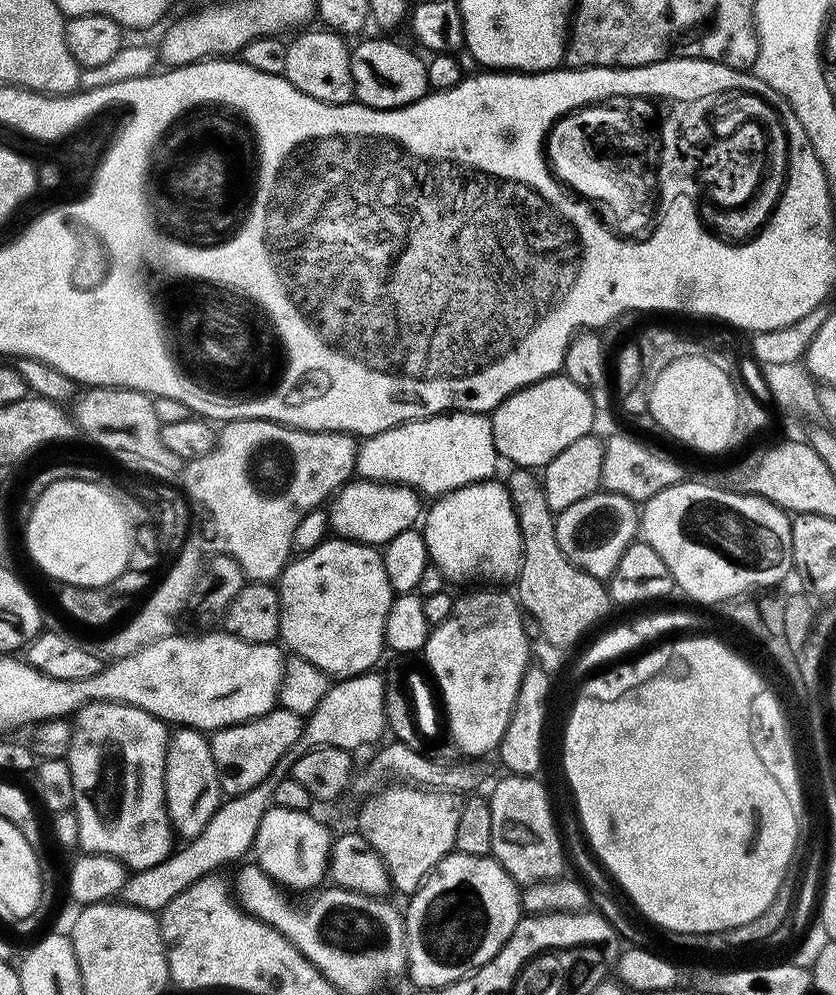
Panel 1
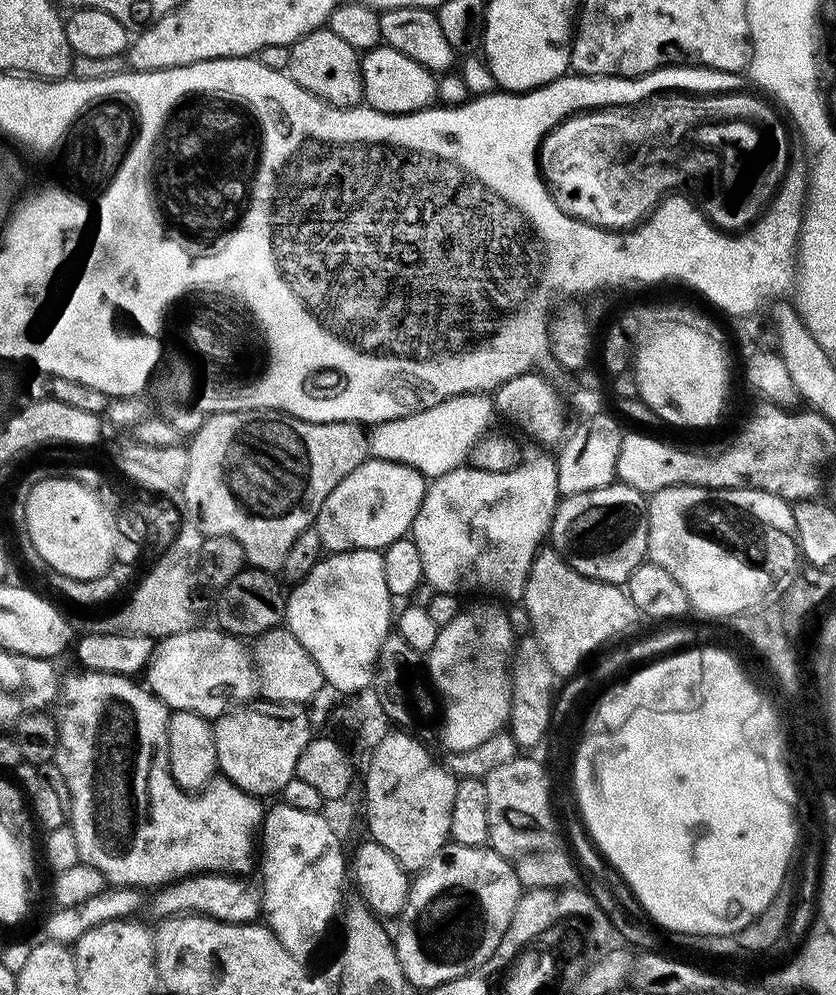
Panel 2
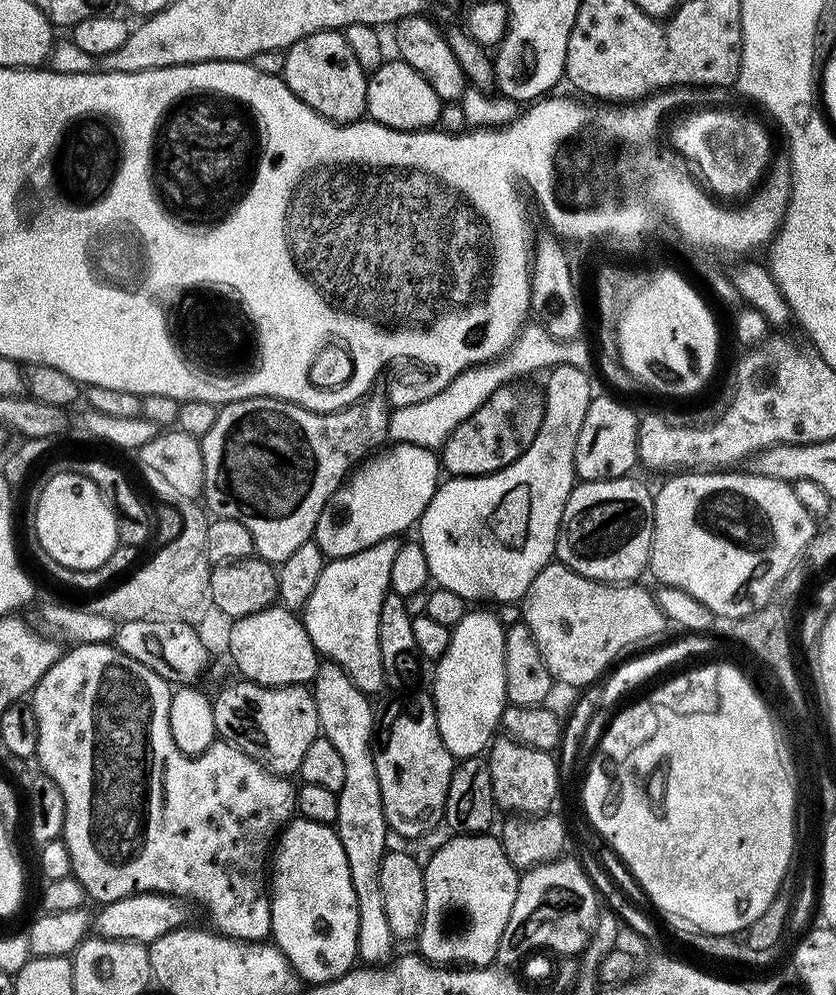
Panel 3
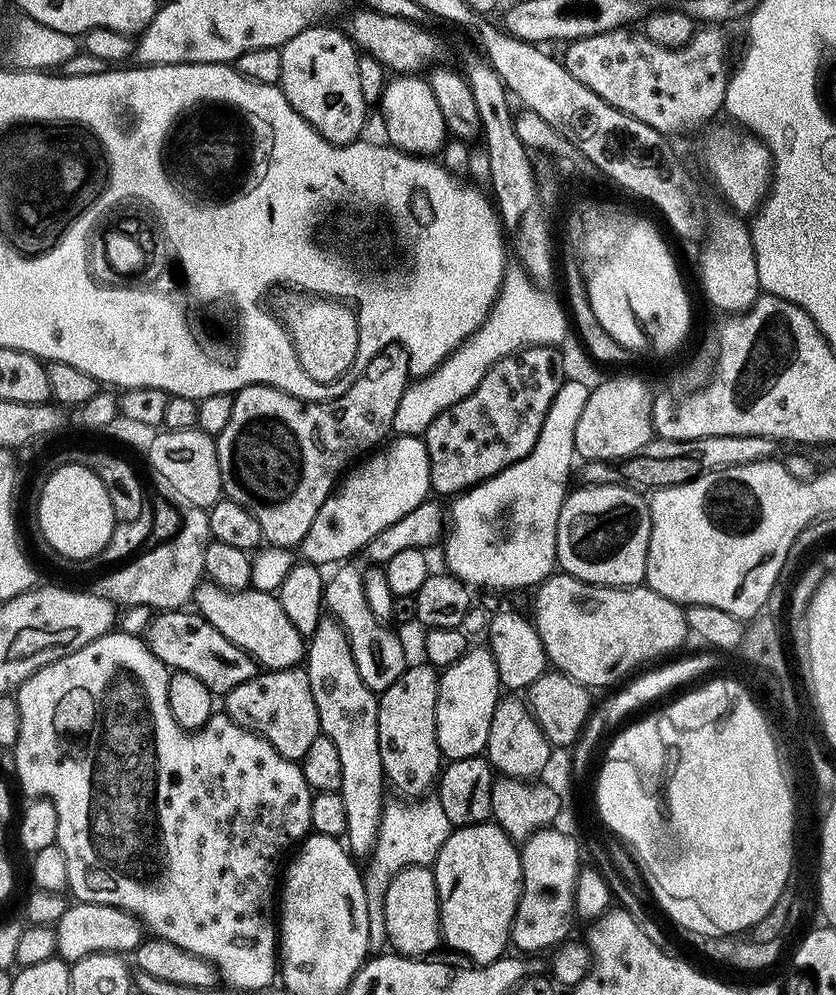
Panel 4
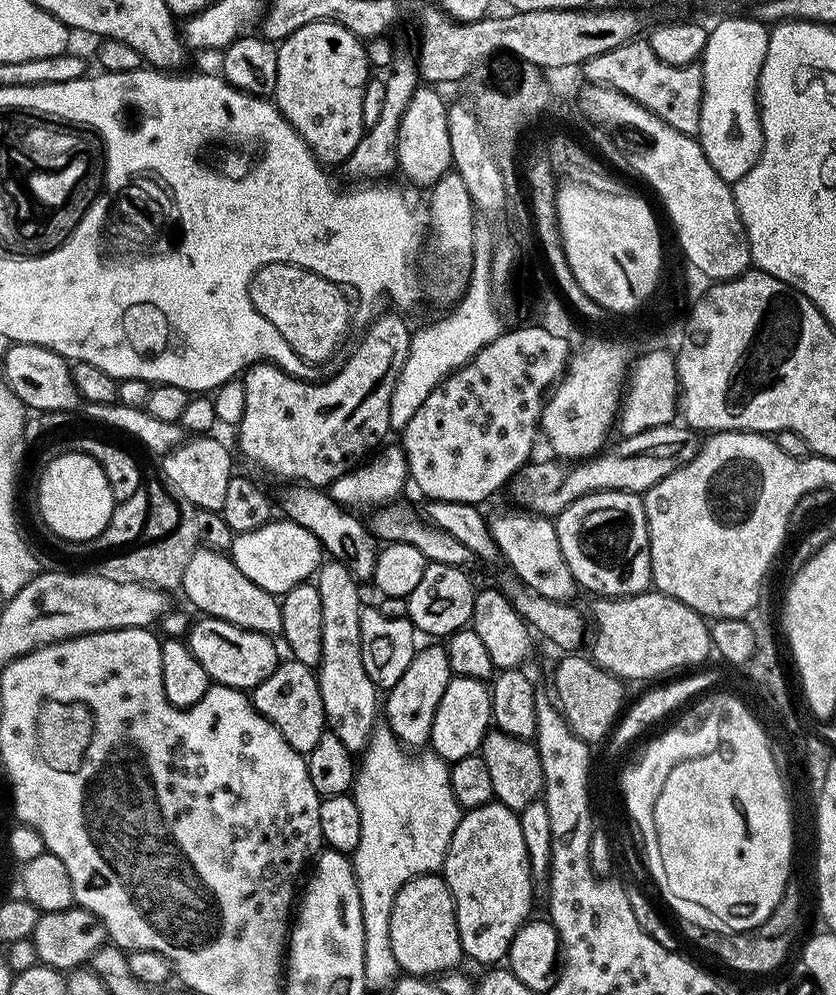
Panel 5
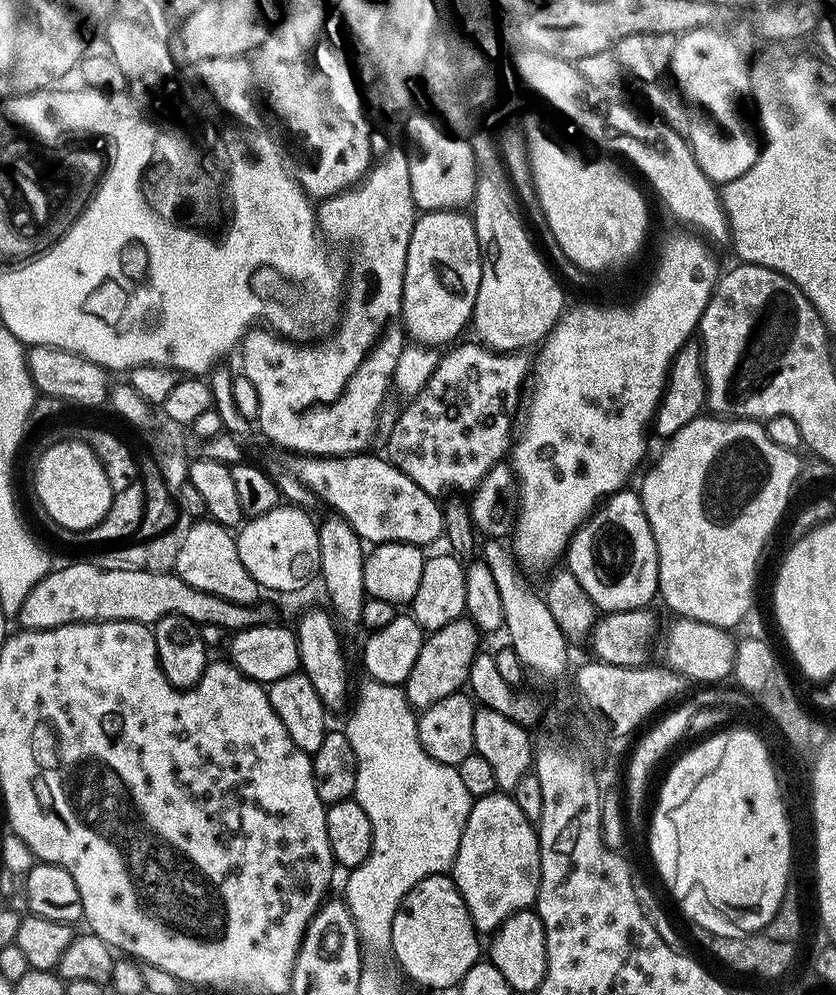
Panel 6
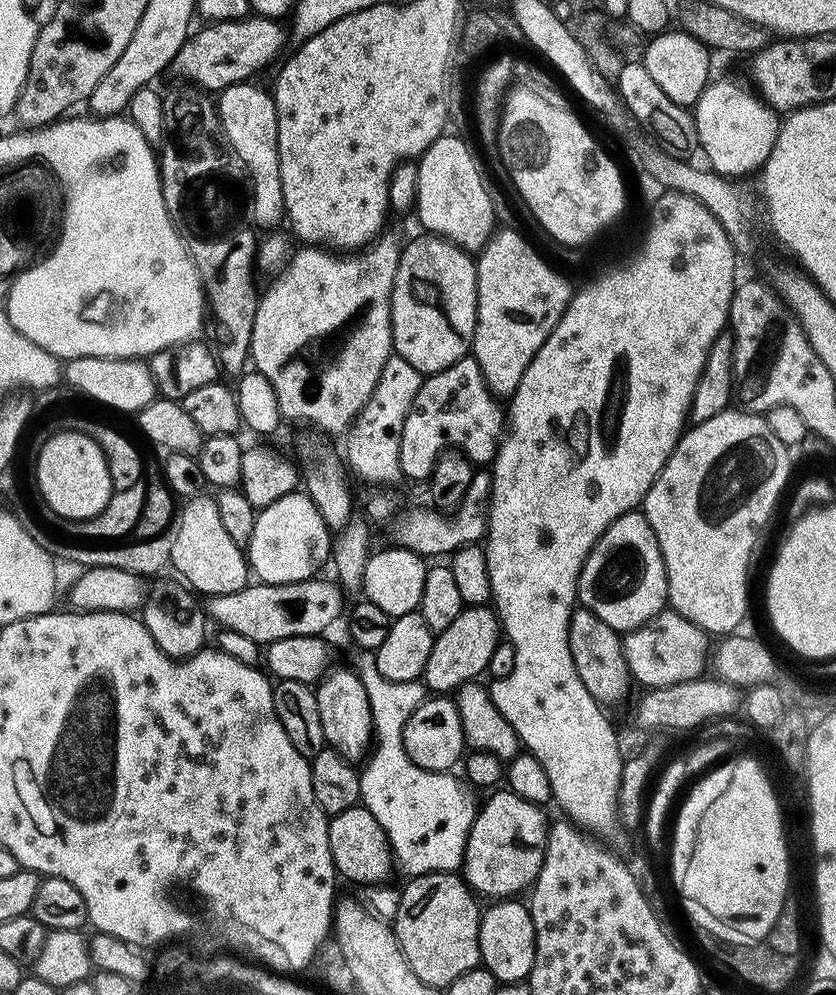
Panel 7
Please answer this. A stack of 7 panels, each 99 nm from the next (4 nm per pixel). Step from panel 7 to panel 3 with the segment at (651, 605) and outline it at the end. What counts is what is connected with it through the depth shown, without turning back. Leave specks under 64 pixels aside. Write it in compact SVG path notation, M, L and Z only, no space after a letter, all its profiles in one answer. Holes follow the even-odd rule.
M627 475L620 476L617 480L586 480L577 483L576 487L572 489L570 498L566 502L566 510L562 510L562 522L560 523L558 538L556 539L555 554L555 559L559 563L564 564L570 570L574 570L591 580L602 580L613 584L635 581L637 578L640 578L636 576L640 576L643 572L646 572L652 559L652 519L654 518L652 505L654 503L654 492L651 487L648 489L642 481L632 479L633 477L631 475Z

